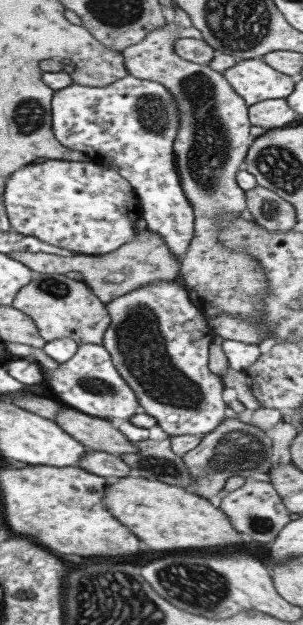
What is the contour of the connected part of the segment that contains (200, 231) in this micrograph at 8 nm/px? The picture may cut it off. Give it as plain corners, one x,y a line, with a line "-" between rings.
166,23
164,26
149,32
148,35
144,38
144,40
138,42
138,44
134,44
129,48
126,48
122,55
124,56
124,65
127,69
127,72
132,77
140,80
148,80
148,81
155,81
156,83
163,84
170,92
172,97
174,97
174,101
176,101
176,107
178,107
178,111
180,111
180,124
178,127
178,132
176,138
173,142
173,149
175,154
175,163
176,168
180,180
180,185
186,198
188,198
188,202
190,202
191,207
193,208
193,215
194,215
194,236
191,240
191,243
188,245
186,254
183,256
181,260
181,275
183,276
183,285
187,288
188,296
190,300
196,305
196,308
199,308
199,312
204,316
204,319
212,320
216,319
220,313
224,313
224,315
232,315
232,317
240,317
240,319
262,319
262,315
264,312
261,311
263,308
263,298
267,297
267,290
269,290
269,280
267,279
266,273
264,269
261,267
261,264
256,260
253,259
253,256
246,251
233,251
228,247
225,247
219,241
219,222
217,221
217,216
219,214
227,214
227,216
242,216
243,218
249,219
251,218
248,214
247,204
246,204
246,197
245,197
245,190
242,190
236,184
236,173
242,170
243,162
245,161
248,149
250,145
253,143
252,136
250,135
250,127
253,125
250,122
248,116
248,106
246,106
245,101
242,97
236,94
236,91
230,86
230,83
226,81
226,78
223,76
222,73
218,73
209,67
206,67
204,64
195,64
192,62
188,62
188,60
184,60
180,58
180,56
174,53
174,41
180,40
178,36
178,26
174,23

